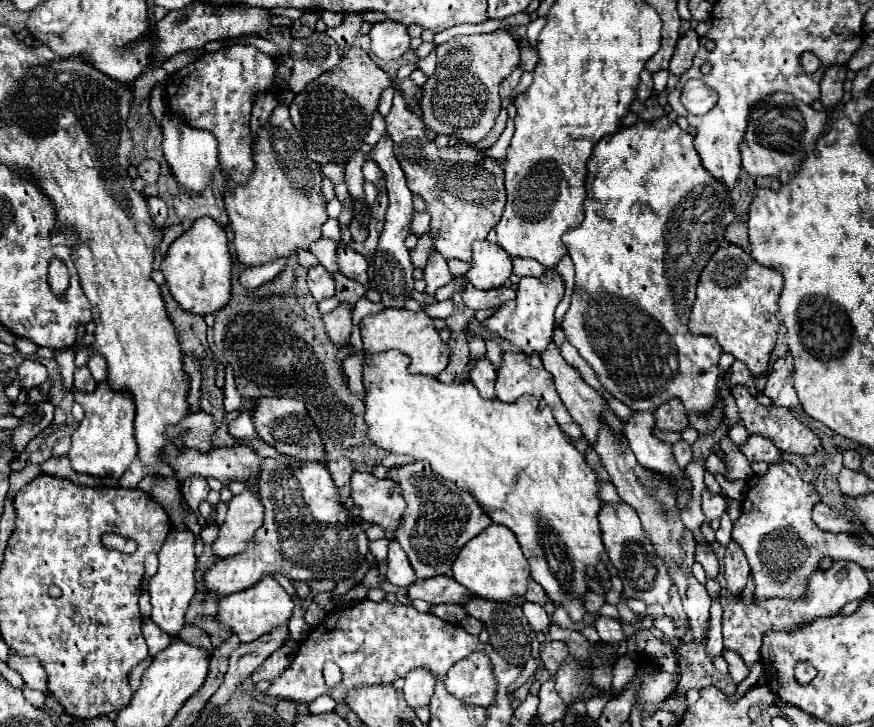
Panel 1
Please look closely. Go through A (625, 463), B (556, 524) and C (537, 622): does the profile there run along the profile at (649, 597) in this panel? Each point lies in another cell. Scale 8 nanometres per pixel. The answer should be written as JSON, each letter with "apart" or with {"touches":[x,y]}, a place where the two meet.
{"A":{"touches":[650,540]},"B":{"touches":[601,534]},"C":"apart"}

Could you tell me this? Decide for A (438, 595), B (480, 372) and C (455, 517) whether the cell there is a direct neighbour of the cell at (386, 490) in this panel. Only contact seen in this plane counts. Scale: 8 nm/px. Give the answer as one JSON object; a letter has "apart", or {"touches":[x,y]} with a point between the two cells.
{"A":"apart","B":"apart","C":{"touches":[402,496]}}

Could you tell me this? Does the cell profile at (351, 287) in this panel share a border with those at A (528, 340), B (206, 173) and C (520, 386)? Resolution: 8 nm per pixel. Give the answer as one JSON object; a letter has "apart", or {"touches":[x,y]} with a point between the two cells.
{"A":"apart","B":"apart","C":"apart"}

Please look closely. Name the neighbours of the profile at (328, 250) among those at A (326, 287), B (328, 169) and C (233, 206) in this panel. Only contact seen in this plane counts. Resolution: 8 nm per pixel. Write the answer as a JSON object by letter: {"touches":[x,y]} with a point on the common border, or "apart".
{"A":{"touches":[325,268]},"B":"apart","C":{"touches":[314,242]}}

